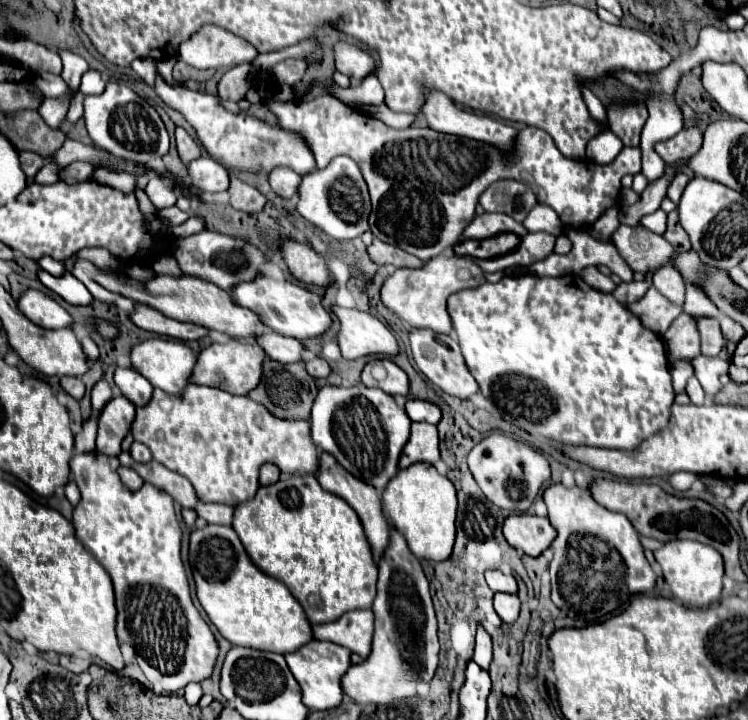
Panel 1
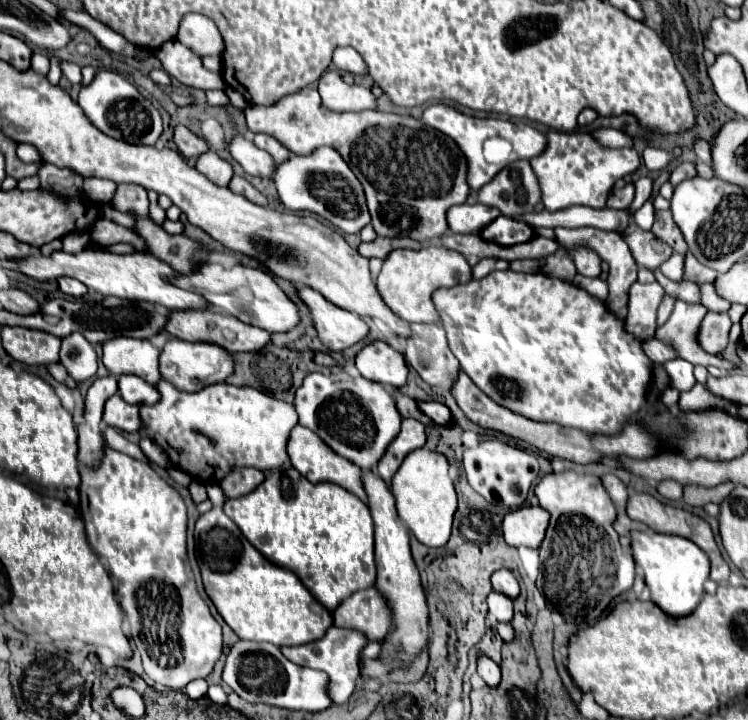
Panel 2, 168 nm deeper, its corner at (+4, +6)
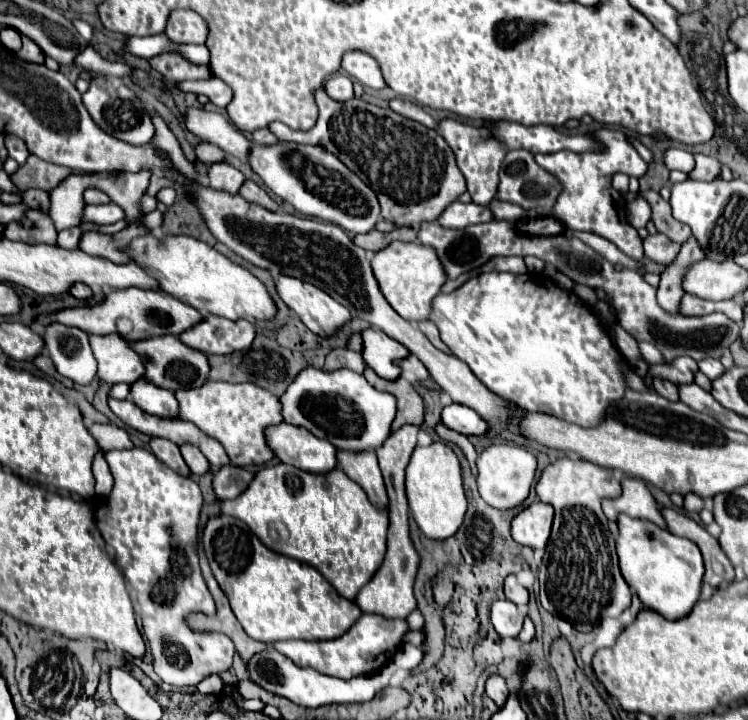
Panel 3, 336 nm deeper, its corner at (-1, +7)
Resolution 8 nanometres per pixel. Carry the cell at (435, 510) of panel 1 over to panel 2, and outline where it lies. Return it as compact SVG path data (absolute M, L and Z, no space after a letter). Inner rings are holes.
M428 449L412 451L392 477L390 489L396 499L396 511L408 525L410 533L426 547L444 547L450 539L452 517L456 511L456 491L448 475L446 457Z

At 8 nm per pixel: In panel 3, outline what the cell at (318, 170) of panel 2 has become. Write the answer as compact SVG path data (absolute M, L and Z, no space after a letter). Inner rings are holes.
M253 142L247 162L271 192L289 202L303 216L337 224L353 234L367 234L379 220L381 208L375 192L343 162L339 162L339 158L335 158L321 146L295 142L277 142L263 146Z

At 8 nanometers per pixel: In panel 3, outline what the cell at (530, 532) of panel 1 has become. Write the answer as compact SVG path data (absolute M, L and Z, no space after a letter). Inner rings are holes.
M533 502L521 510L511 524L511 534L515 542L529 548L545 548L553 524L553 506L543 502Z

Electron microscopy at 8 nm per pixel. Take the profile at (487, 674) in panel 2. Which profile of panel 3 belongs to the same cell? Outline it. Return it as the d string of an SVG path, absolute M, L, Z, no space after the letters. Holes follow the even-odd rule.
M491 676L491 678L487 680L485 690L487 690L487 696L489 696L495 704L505 704L507 694L509 694L509 688L507 688L507 684L505 684L505 680L503 680L501 676Z

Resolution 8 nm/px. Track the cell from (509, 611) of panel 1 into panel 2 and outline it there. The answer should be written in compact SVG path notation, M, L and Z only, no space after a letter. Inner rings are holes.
M492 591L488 595L488 613L496 621L510 623L510 619L512 619L512 599L506 599L506 595L502 595L498 591Z

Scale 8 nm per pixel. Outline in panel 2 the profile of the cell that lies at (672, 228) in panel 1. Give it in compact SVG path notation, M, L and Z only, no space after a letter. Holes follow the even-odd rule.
M658 211L656 213L656 221L652 225L652 233L662 239L664 243L668 243L676 253L686 253L688 247L686 247L686 241L682 239L682 233L678 231L676 223L672 221L672 215L670 211Z

